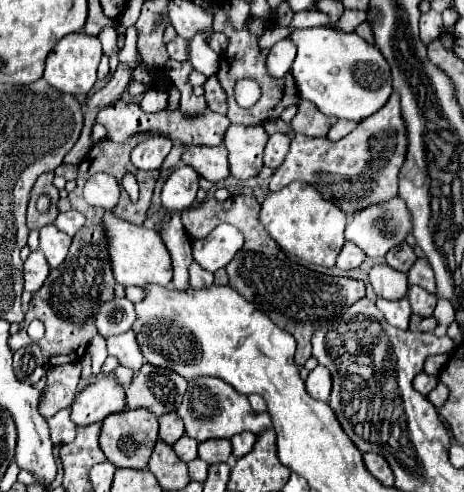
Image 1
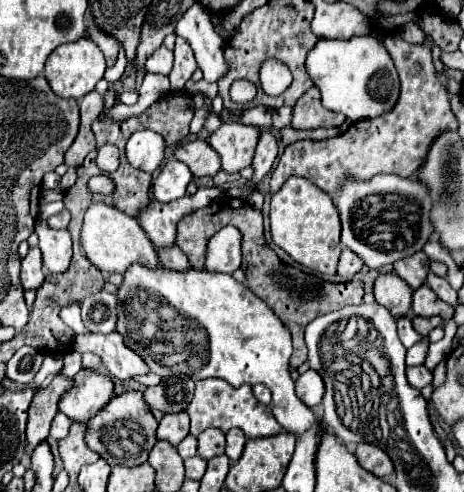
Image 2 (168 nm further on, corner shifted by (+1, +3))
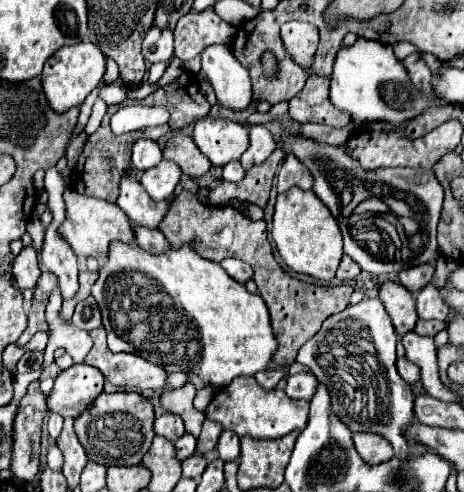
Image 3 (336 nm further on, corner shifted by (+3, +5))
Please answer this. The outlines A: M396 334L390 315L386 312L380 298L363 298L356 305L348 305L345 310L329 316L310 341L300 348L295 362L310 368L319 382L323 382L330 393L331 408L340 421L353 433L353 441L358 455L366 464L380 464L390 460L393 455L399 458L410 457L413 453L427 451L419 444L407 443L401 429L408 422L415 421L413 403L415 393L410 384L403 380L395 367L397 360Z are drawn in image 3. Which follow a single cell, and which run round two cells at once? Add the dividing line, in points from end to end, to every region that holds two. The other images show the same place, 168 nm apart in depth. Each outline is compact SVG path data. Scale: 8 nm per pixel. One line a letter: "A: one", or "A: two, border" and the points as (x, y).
A: two, border (353, 433), (362, 430), (379, 433), (389, 442), (395, 454)

